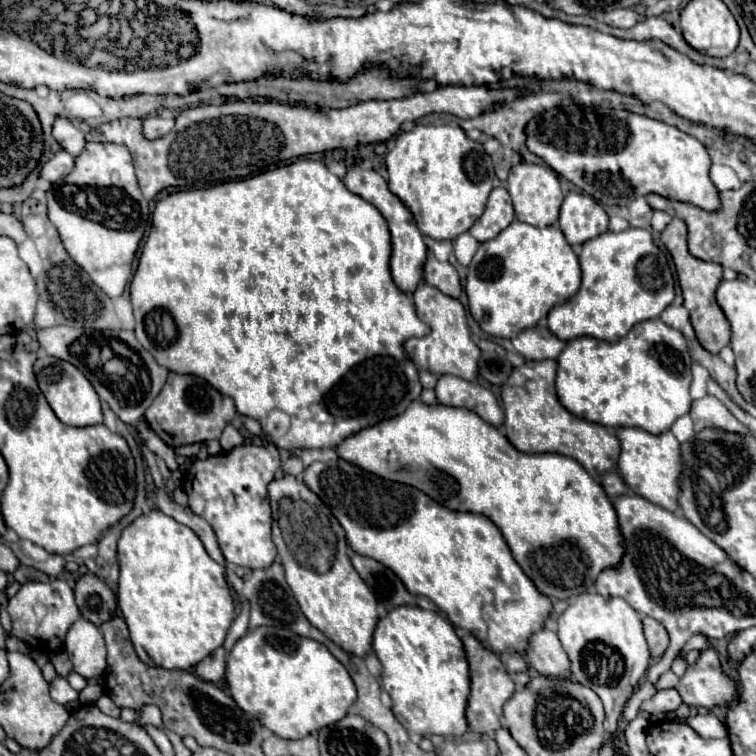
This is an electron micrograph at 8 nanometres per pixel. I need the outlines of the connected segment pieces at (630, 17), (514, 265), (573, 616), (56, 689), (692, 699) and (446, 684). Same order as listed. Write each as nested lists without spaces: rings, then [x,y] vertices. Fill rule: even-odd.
[[[614,9],[604,15],[604,23],[618,29],[630,29],[638,23],[638,19],[638,13],[634,13],[632,9]]]
[[[512,221],[498,237],[486,241],[480,245],[478,253],[474,255],[470,267],[468,267],[468,283],[466,283],[466,295],[470,301],[470,313],[474,321],[494,337],[506,337],[512,339],[520,331],[534,327],[542,317],[548,315],[548,311],[554,305],[562,305],[568,299],[576,295],[580,287],[580,265],[578,257],[568,245],[562,229],[558,225],[550,227],[532,227],[522,221]]]
[[[582,593],[570,601],[556,623],[558,639],[570,659],[572,679],[590,687],[602,699],[606,709],[606,731],[614,731],[624,705],[650,665],[640,615],[620,597]]]
[[[56,677],[50,683],[50,697],[60,705],[66,705],[70,701],[78,701],[78,693],[70,687],[70,683],[64,677]]]
[[[712,647],[704,649],[698,661],[688,665],[680,679],[678,693],[690,707],[716,707],[732,699],[734,683],[724,675],[718,653]]]
[[[416,605],[396,607],[384,619],[378,621],[372,647],[384,667],[382,681],[380,681],[382,689],[392,697],[392,711],[406,731],[418,733],[422,737],[430,733],[462,737],[468,731],[466,707],[470,697],[470,667],[468,667],[464,645],[454,633],[452,623],[444,615],[436,611],[420,609]]]

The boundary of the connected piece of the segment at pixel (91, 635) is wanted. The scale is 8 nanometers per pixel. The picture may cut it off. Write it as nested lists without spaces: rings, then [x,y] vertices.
[[[80,617],[66,633],[66,653],[74,665],[74,671],[84,679],[100,677],[106,671],[106,647],[104,635],[88,619]]]

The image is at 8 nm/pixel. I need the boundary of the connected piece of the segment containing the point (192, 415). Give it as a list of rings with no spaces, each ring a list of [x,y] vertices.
[[[170,373],[162,393],[156,397],[154,405],[146,411],[146,421],[150,429],[172,449],[180,445],[202,443],[210,439],[220,439],[222,429],[234,419],[236,409],[234,401],[222,393],[218,393],[206,381],[192,375]]]

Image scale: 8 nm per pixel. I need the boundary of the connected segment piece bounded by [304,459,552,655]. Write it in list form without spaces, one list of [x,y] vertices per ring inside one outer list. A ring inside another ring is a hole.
[[[344,459],[312,463],[304,471],[304,483],[320,497],[320,501],[344,527],[346,541],[356,553],[372,557],[392,569],[410,593],[428,597],[450,617],[456,627],[470,629],[482,641],[482,645],[486,645],[486,649],[498,655],[512,651],[522,653],[526,637],[530,637],[534,629],[540,629],[548,619],[548,613],[552,609],[550,597],[542,597],[534,583],[522,573],[502,533],[488,517],[450,511],[430,501],[430,497],[410,485],[384,481]]]

